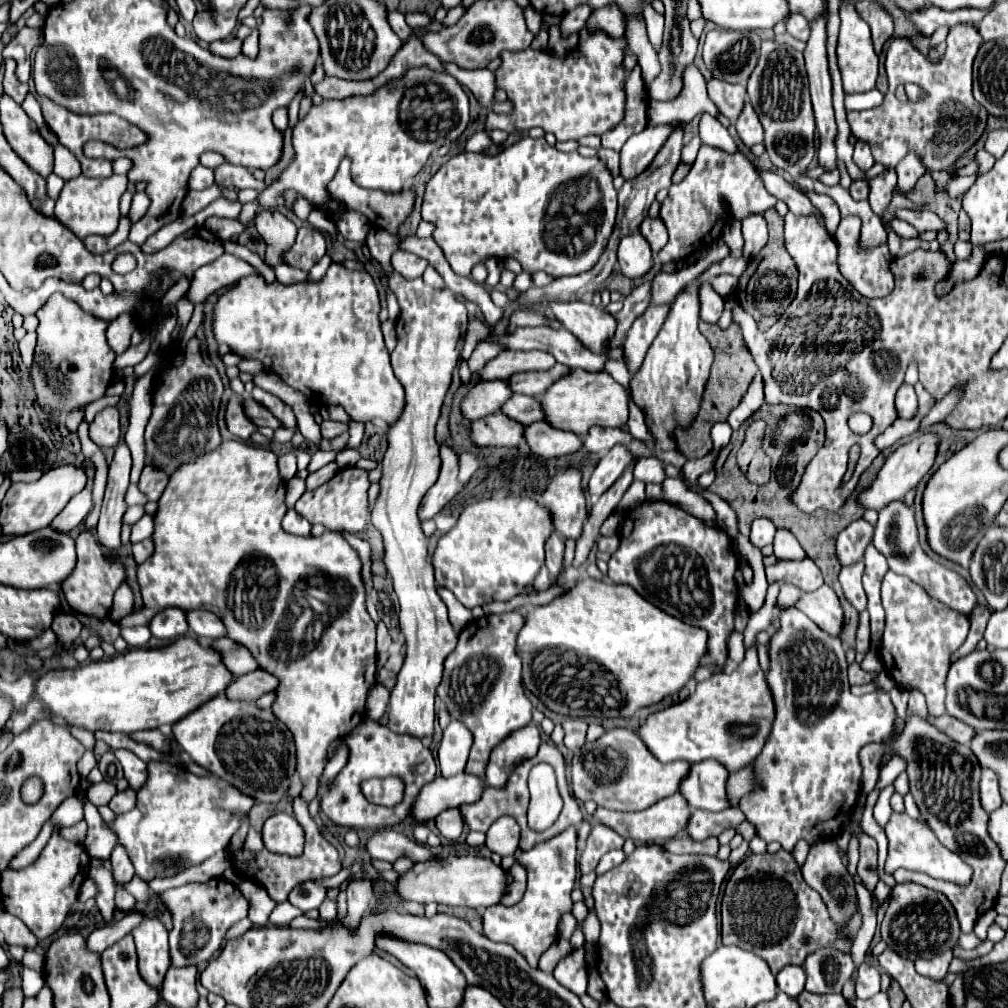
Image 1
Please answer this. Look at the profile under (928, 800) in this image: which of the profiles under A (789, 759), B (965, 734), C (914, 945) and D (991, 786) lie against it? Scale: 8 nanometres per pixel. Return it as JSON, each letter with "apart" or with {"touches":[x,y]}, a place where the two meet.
{"A":{"touches":[859,758]},"B":{"touches":[944,733]},"C":{"touches":[941,893]},"D":{"touches":[979,796]}}

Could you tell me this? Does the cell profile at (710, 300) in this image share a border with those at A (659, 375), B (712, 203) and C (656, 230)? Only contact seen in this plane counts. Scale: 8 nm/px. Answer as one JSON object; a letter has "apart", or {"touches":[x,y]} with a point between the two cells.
{"A":{"touches":[698,299]},"B":"apart","C":"apart"}

